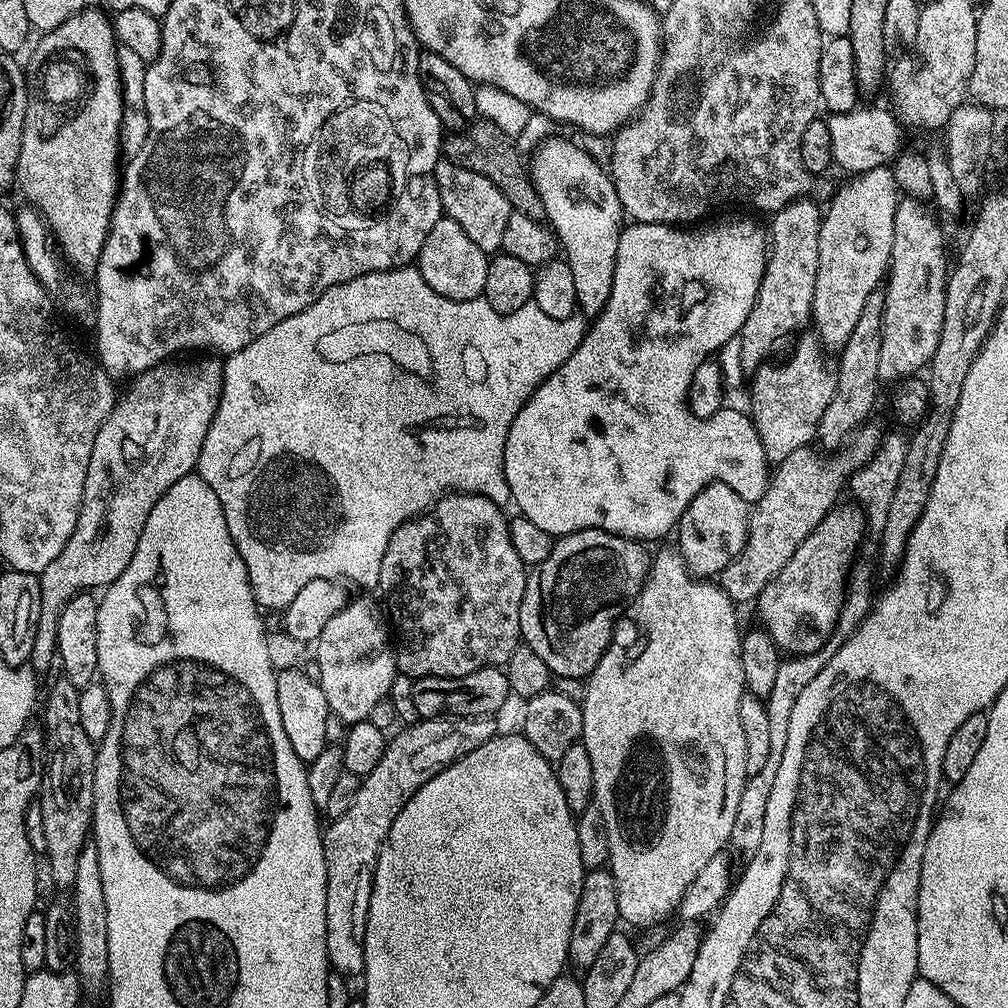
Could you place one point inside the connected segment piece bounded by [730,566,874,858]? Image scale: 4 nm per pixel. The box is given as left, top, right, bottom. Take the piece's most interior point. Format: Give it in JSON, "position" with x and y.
{"position":[795,673]}

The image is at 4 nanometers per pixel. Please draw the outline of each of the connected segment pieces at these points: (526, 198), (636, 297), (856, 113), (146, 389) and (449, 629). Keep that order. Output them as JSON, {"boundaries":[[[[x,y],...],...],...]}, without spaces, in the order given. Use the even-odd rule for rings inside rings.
{"boundaries":[[[[481,119],[469,124],[467,128],[453,131],[449,136],[452,137],[449,140],[447,137],[442,144],[445,157],[455,160],[458,166],[466,170],[474,170],[474,174],[482,174],[482,178],[490,178],[490,182],[494,182],[494,186],[498,186],[498,190],[506,194],[513,209],[526,214],[526,218],[539,221],[545,219],[542,198],[532,184],[532,177],[525,161],[524,164],[520,161],[520,152],[516,149],[517,141],[513,137],[498,130],[494,121]]],[[[728,220],[725,224],[712,224],[709,228],[696,227],[700,226],[632,222],[621,231],[614,266],[614,286],[610,290],[607,309],[587,325],[578,350],[574,350],[574,354],[570,354],[570,358],[566,358],[566,362],[550,374],[550,378],[541,382],[538,390],[534,390],[522,410],[518,410],[518,418],[514,418],[510,434],[506,434],[504,473],[510,486],[511,503],[520,507],[517,508],[519,515],[530,518],[534,526],[546,530],[546,534],[554,538],[597,528],[615,536],[624,536],[627,540],[649,542],[666,535],[671,528],[673,531],[679,525],[686,506],[690,506],[690,502],[694,502],[696,495],[708,484],[719,482],[730,486],[730,490],[734,490],[734,494],[750,506],[766,494],[770,461],[766,458],[766,450],[762,450],[762,438],[758,438],[751,415],[747,411],[735,412],[731,406],[725,406],[710,418],[698,418],[688,408],[688,387],[694,378],[694,370],[698,370],[706,358],[718,353],[724,343],[739,336],[762,282],[770,240],[765,229],[763,232],[748,220]]],[[[858,106],[853,112],[833,112],[827,118],[828,120],[828,148],[832,151],[832,160],[841,168],[842,171],[848,172],[844,174],[855,174],[857,172],[865,172],[866,170],[874,170],[891,165],[896,157],[902,151],[900,145],[900,128],[901,123],[897,117],[887,112],[884,108],[864,108]]],[[[204,358],[189,359],[192,360],[189,364],[165,362],[135,377],[135,379],[127,385],[129,388],[126,389],[125,392],[123,389],[122,395],[117,399],[116,405],[110,410],[106,422],[102,422],[102,426],[98,430],[98,438],[94,438],[94,450],[90,450],[90,462],[86,470],[86,486],[82,490],[82,506],[80,507],[74,534],[70,538],[70,542],[66,542],[62,554],[58,554],[58,558],[54,558],[54,562],[50,562],[50,566],[46,566],[46,570],[38,573],[40,577],[40,613],[36,619],[34,648],[30,661],[33,669],[41,670],[40,668],[46,667],[51,660],[53,663],[53,661],[57,659],[56,635],[58,634],[58,622],[60,621],[60,615],[66,606],[66,602],[70,602],[70,598],[80,592],[103,590],[107,588],[109,584],[115,582],[118,574],[122,574],[122,570],[126,570],[126,566],[130,566],[130,558],[134,558],[134,550],[138,550],[138,538],[142,538],[142,526],[146,522],[146,518],[150,518],[150,510],[154,510],[154,502],[158,502],[158,498],[162,498],[162,494],[166,494],[166,490],[170,490],[170,486],[174,486],[174,482],[178,482],[178,478],[193,475],[196,463],[200,457],[200,451],[202,450],[202,442],[206,438],[206,430],[210,430],[210,422],[218,410],[218,402],[222,394],[222,382],[224,381],[224,365],[219,359],[217,361],[200,359]]],[[[453,492],[394,530],[386,554],[382,554],[378,592],[388,603],[399,675],[411,676],[413,681],[427,676],[462,678],[486,667],[507,665],[522,640],[520,611],[529,569],[510,542],[509,517],[504,511],[489,496]]]]}

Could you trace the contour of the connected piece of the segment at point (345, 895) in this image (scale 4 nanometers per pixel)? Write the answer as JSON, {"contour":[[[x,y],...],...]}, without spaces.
{"contour":[[[457,716],[455,718],[417,719],[416,723],[401,727],[396,737],[389,739],[384,752],[374,770],[360,781],[360,789],[354,794],[350,806],[331,821],[332,825],[323,829],[324,857],[328,867],[326,882],[326,950],[328,963],[333,973],[345,978],[363,977],[366,954],[364,939],[366,938],[366,918],[370,910],[370,894],[376,873],[376,859],[384,845],[384,839],[390,834],[390,826],[394,826],[394,818],[406,806],[408,799],[434,774],[438,774],[446,766],[450,766],[460,756],[470,750],[482,746],[491,736],[497,735],[495,719],[489,716]]]}

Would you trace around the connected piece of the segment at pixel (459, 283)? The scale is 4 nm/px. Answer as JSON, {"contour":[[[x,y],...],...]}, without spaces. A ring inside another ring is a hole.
{"contour":[[[441,218],[434,222],[434,230],[426,234],[418,257],[418,267],[426,286],[451,300],[475,300],[483,297],[486,286],[486,270],[489,257],[466,235],[466,230],[458,222]]]}

